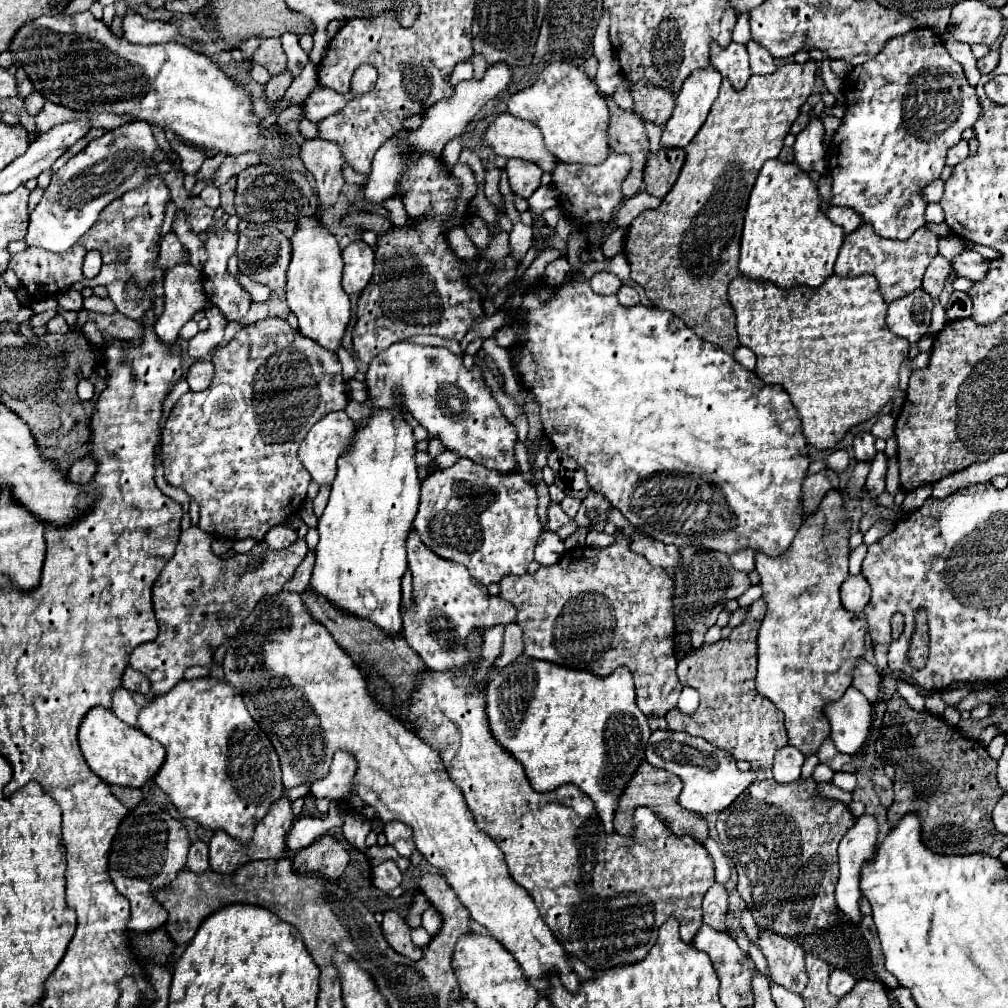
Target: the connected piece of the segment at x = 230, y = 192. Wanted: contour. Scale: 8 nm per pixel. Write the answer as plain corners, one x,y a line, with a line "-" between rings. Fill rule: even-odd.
226,184
226,188
222,188
220,194
222,194
222,202
220,204
222,204
224,212
226,214
234,214
234,188
230,184

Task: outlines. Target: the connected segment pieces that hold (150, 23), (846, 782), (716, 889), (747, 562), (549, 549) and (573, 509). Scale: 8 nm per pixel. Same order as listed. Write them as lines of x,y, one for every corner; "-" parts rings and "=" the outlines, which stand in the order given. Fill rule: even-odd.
128,8
122,24
122,34
132,44
166,44
174,42
180,36
180,28
176,22
162,22
162,20
146,20
=
836,772
834,778
832,778
832,782
834,782
838,788
848,790
848,792
852,792
852,790
856,788
856,776
854,776
852,772
=
714,882
704,896
704,924
714,926
716,930
728,930
726,924
728,912
728,890
724,884
=
740,548
732,554
728,554
728,558
736,570
744,570
744,572
754,570
754,550
752,548
=
554,532
540,534
540,542
536,544
534,560
540,564
556,564
564,554
564,542
=
566,496
562,502
560,502
560,506
562,506
562,510
570,516
570,518
574,518
576,516
576,512
578,512
578,508
580,508
580,500
578,498
572,498
572,496

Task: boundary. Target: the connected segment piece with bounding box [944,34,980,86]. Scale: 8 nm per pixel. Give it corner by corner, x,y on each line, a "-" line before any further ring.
950,34
944,36
944,46
946,46
946,50
950,52
950,56
952,56
952,58
956,56
956,60
964,66
964,74
966,74
968,82
970,82
972,86
976,86
978,80
980,80
980,72
978,72
978,68
976,68
976,58
974,58
970,46
964,44
964,42
956,42

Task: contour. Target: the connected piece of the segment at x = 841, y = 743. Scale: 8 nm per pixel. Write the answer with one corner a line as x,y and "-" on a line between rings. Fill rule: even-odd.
850,686
842,698
828,702
824,716
830,724
830,738
840,752
854,754
864,746
870,730
872,708
856,688

